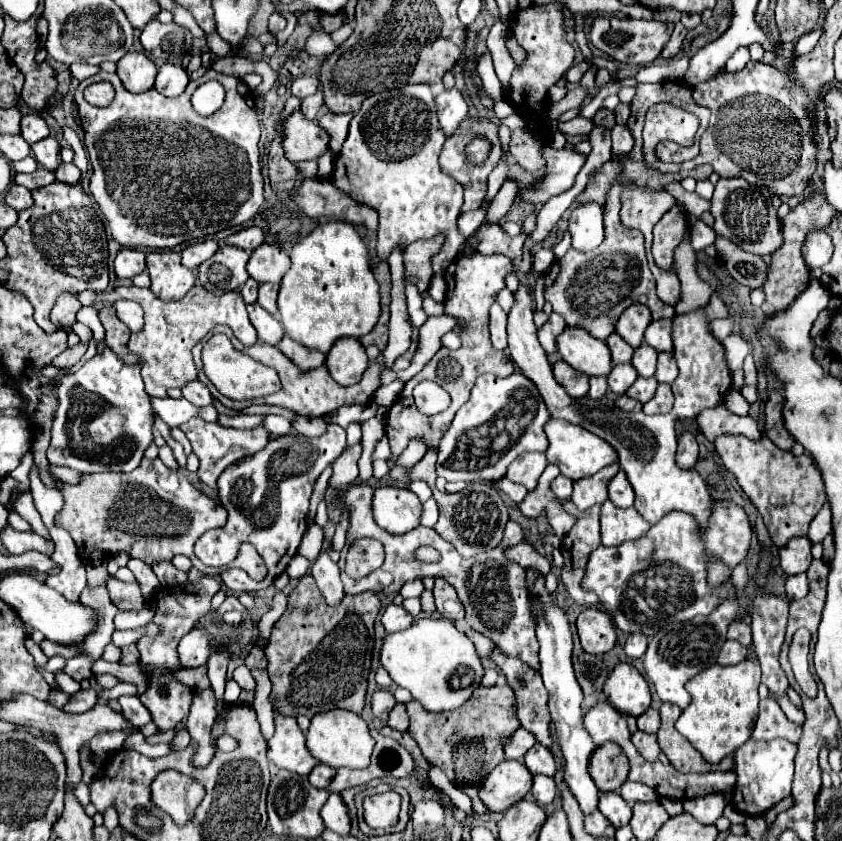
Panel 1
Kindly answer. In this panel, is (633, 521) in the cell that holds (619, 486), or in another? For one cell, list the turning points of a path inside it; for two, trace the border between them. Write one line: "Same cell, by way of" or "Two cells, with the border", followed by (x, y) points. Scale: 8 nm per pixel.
Two cells, with the border (608, 499), (611, 500), (611, 502), (613, 502), (613, 504), (615, 506), (618, 506), (619, 508), (625, 509), (634, 507)

